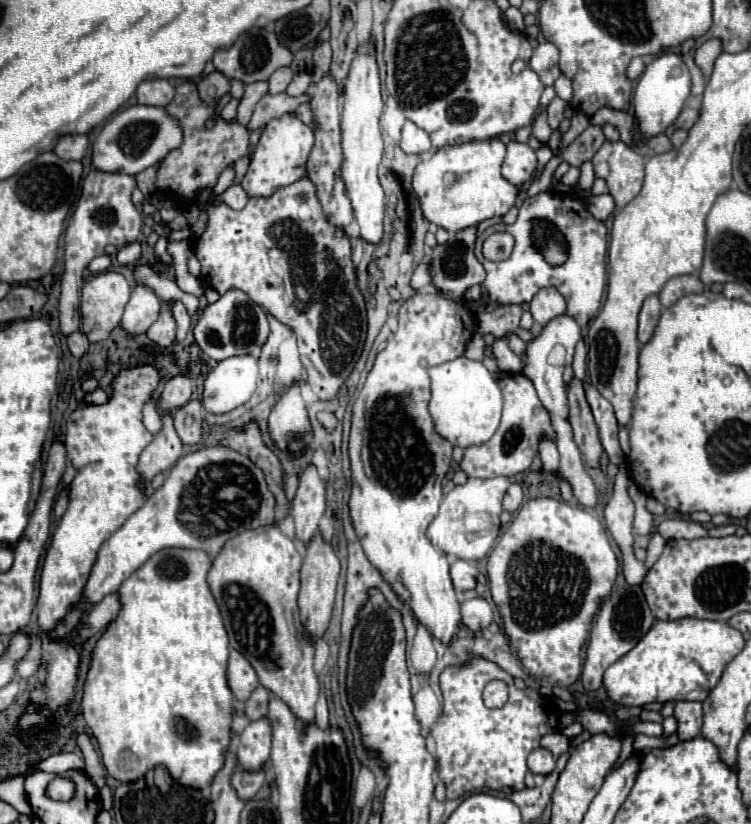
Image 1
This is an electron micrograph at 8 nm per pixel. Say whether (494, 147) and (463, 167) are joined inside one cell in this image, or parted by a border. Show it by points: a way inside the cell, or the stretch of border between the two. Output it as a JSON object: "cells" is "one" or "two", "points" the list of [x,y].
{"cells":"one","points":[[496,157]]}

